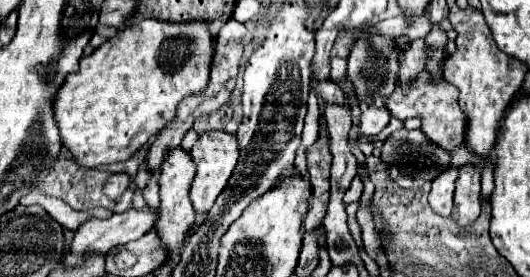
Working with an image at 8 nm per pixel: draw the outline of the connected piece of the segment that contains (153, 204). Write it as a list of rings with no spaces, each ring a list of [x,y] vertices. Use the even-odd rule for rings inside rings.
[[[157,178],[149,180],[147,188],[143,190],[143,198],[145,198],[149,208],[159,208],[159,184],[157,184]]]

